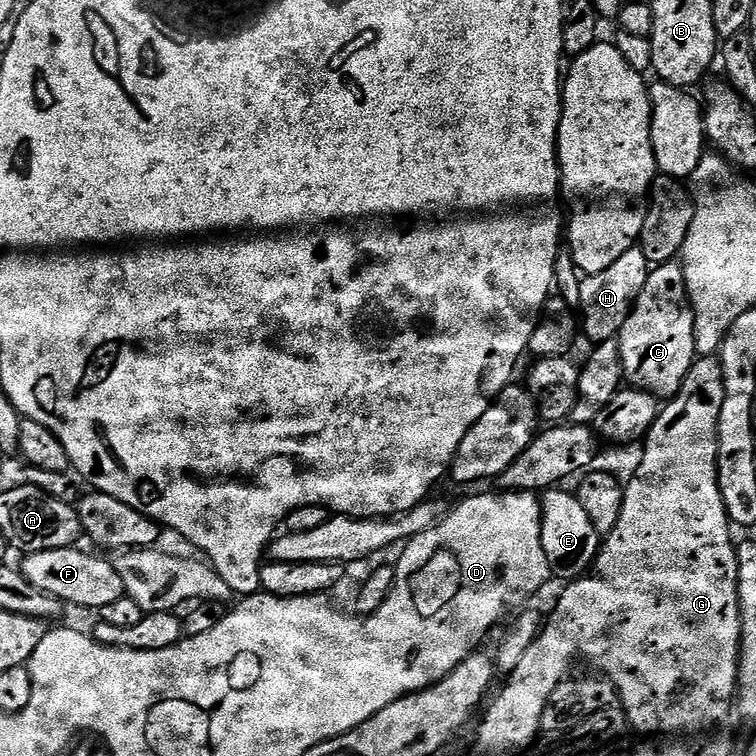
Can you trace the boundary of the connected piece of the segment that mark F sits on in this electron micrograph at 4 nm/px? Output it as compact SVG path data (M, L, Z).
M80 546L30 552L23 557L22 571L27 580L38 586L38 590L58 598L65 605L77 604L80 608L99 610L125 594L115 563L111 559L103 560L95 556L100 554L92 552L83 552Z

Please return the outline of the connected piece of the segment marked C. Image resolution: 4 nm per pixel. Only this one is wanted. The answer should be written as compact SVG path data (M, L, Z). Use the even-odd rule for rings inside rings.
M683 263L658 264L649 271L646 286L642 286L642 294L638 294L636 305L626 318L618 339L624 379L631 387L643 388L657 398L678 394L698 355L694 346L694 314L686 290Z

